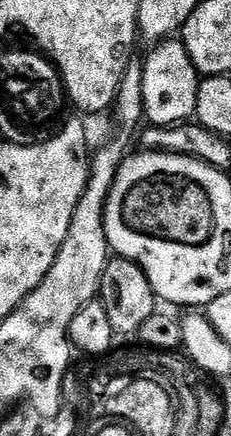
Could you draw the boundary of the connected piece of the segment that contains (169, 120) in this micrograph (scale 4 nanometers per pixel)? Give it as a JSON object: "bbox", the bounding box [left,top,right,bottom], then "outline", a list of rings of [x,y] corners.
{"bbox":[143,38,201,128],"outline":[[[164,38],[156,41],[150,48],[153,49],[143,56],[145,120],[158,128],[192,121],[201,80],[196,66],[191,62],[191,54],[187,54],[187,46],[180,38]]]}

